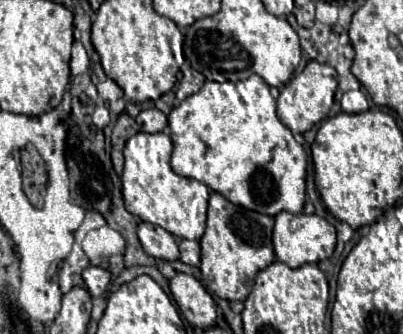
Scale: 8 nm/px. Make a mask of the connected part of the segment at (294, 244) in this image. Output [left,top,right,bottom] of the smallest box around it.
[272,212,336,268]

